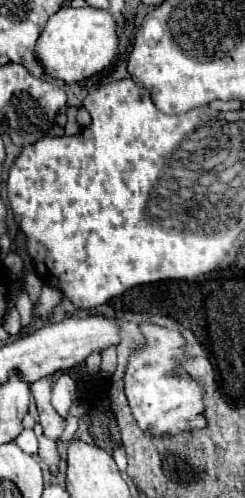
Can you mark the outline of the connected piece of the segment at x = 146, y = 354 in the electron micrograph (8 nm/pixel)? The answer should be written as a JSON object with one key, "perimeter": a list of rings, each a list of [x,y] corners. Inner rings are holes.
{"perimeter":[[[143,324],[147,346],[135,352],[125,372],[125,394],[139,428],[147,428],[151,434],[175,434],[187,428],[205,428],[203,418],[203,388],[189,376],[173,376],[171,370],[177,358],[185,358],[183,338],[175,330]]]}

